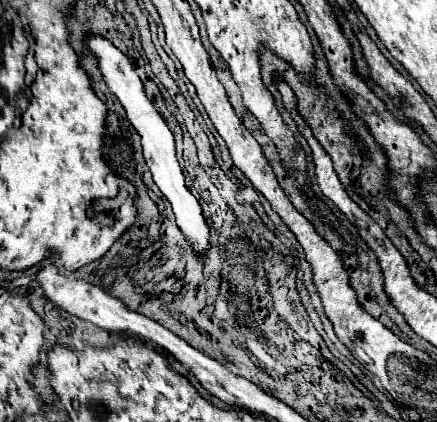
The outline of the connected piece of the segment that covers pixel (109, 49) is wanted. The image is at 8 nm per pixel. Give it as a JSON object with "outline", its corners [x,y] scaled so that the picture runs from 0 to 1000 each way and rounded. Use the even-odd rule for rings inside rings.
{"outline":[[[199,78],[195,83],[195,107],[199,116],[222,135],[227,149],[227,168],[249,206],[249,216],[272,235],[272,244],[281,249],[295,291],[314,306],[314,315],[323,320],[323,339],[327,339],[327,367],[332,382],[346,400],[350,429],[359,434],[359,443],[368,448],[368,457],[391,476],[396,505],[405,514],[405,533],[419,547],[419,557],[442,576],[446,595],[455,604],[469,604],[469,595],[478,590],[478,543],[469,538],[469,514],[460,500],[455,476],[432,457],[432,448],[423,443],[423,424],[414,410],[414,396],[405,386],[400,372],[400,334],[396,334],[396,315],[387,310],[382,291],[373,287],[373,277],[359,268],[359,258],[350,254],[350,244],[336,235],[332,216],[327,216],[327,197],[314,182],[295,135],[286,126],[277,126],[249,92],[240,92],[236,83],[217,83],[217,78]]]}

